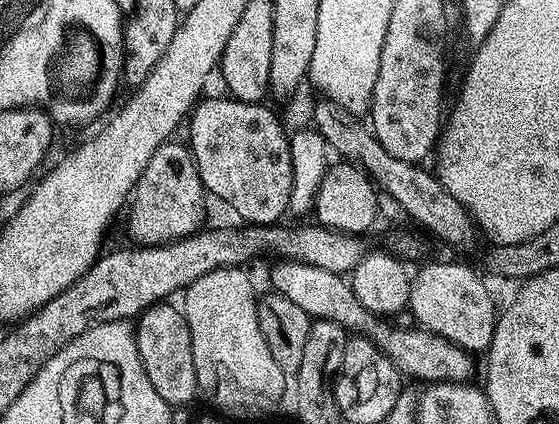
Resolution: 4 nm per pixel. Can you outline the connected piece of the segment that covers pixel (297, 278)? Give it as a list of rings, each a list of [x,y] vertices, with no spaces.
[[[276,262],[271,275],[274,290],[280,295],[289,297],[296,305],[305,309],[312,320],[331,319],[341,325],[348,333],[370,339],[383,355],[389,357],[391,363],[402,376],[421,380],[421,383],[468,382],[473,373],[474,356],[462,346],[443,338],[438,332],[427,331],[420,327],[403,329],[391,327],[388,320],[369,311],[359,300],[359,292],[354,286],[346,283],[343,275],[333,273],[329,269],[317,269],[313,265]]]

